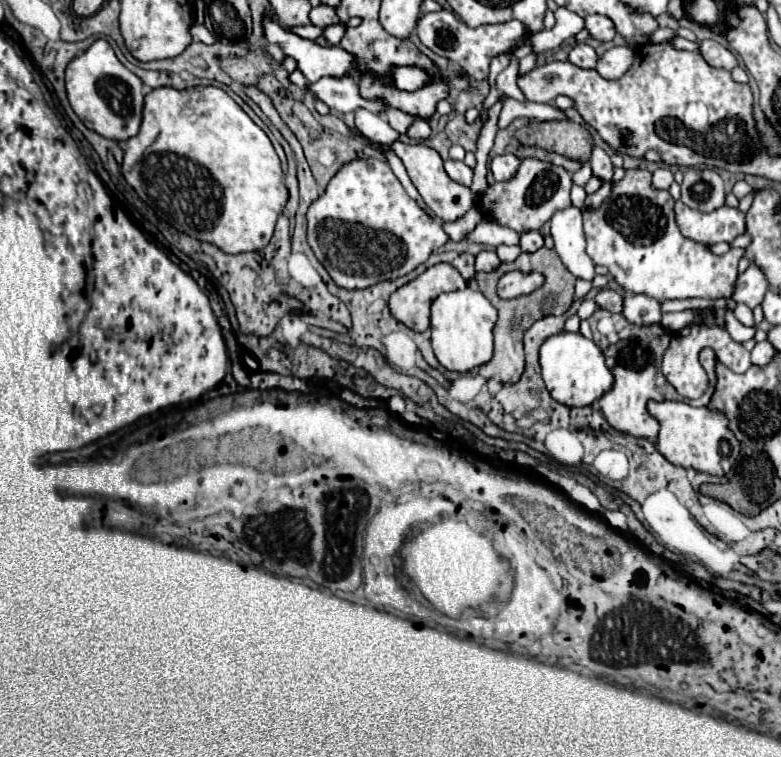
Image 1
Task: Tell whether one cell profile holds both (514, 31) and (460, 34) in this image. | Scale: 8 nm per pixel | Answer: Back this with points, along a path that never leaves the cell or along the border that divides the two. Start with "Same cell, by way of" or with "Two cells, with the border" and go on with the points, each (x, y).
Same cell, by way of (498, 45), (485, 39)

